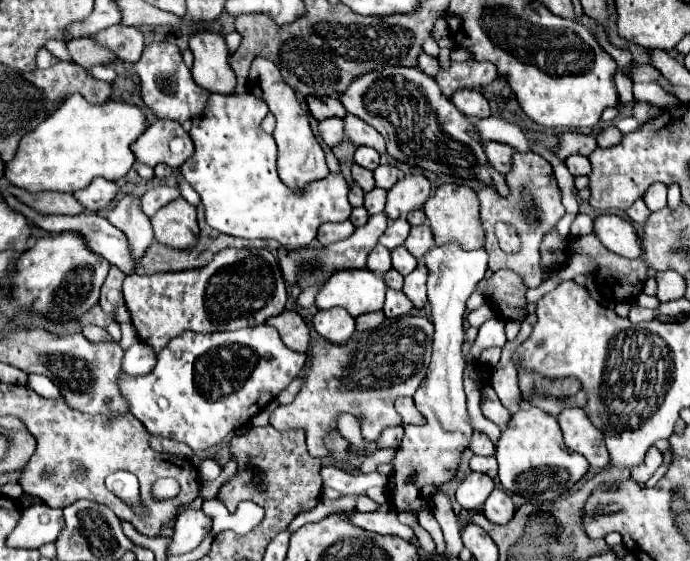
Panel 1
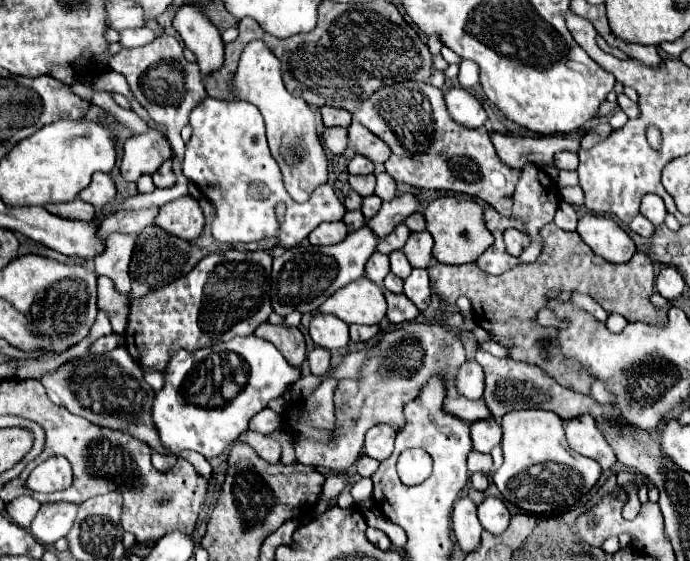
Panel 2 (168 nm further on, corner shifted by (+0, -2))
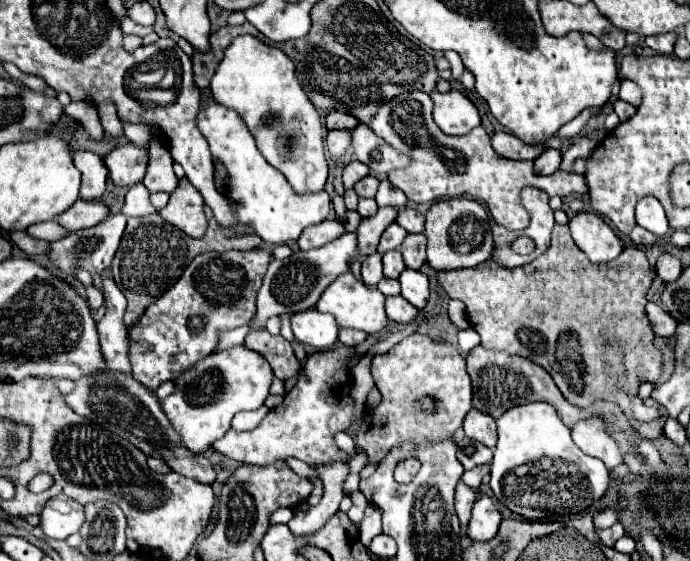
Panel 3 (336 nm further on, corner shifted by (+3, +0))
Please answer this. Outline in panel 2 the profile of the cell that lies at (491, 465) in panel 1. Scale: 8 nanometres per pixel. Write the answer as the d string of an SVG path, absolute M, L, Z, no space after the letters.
M471 450L469 456L467 456L467 468L469 472L483 472L483 474L489 474L493 466L493 460L491 460L491 454L483 454L483 452L477 452L477 450Z

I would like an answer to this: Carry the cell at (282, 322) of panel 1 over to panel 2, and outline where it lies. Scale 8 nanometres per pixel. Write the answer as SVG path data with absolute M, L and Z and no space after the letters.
M263 322L255 332L255 336L275 344L275 348L279 348L279 352L283 354L283 358L299 368L305 360L305 340L303 340L303 334L297 330L297 328L285 328L285 326L271 326L267 322Z

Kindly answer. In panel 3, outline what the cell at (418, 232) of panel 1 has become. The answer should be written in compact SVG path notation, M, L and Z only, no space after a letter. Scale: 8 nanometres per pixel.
M408 234L400 246L400 252L404 256L406 268L420 270L420 266L426 262L426 236L424 234Z

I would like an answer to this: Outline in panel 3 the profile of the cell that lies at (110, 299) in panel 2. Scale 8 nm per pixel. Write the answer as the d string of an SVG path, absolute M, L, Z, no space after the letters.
M94 284L86 288L86 298L88 298L88 304L90 304L92 310L96 310L96 308L100 308L104 304L104 296L102 296L102 292Z

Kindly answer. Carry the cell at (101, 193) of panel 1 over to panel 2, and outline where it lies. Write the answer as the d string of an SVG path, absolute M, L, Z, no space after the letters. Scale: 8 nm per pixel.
M95 172L91 184L85 190L81 190L79 198L93 204L95 208L101 208L105 204L111 204L115 200L115 194L117 194L117 190L115 190L111 176L103 174L103 172Z

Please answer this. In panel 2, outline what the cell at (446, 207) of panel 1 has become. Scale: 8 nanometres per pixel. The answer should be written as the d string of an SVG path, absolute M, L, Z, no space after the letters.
M439 196L433 202L429 202L423 210L427 220L427 230L435 240L433 256L441 264L469 264L475 262L479 254L483 254L491 244L493 236L485 226L483 220L483 206L471 198L459 198L459 196Z

